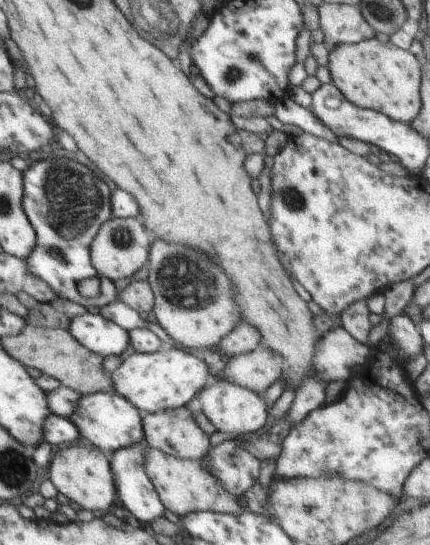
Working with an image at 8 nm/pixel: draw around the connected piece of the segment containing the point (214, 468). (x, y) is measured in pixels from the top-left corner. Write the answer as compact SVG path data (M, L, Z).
M224 437L222 443L210 448L208 468L227 491L240 498L256 482L260 461L244 449L238 440Z

